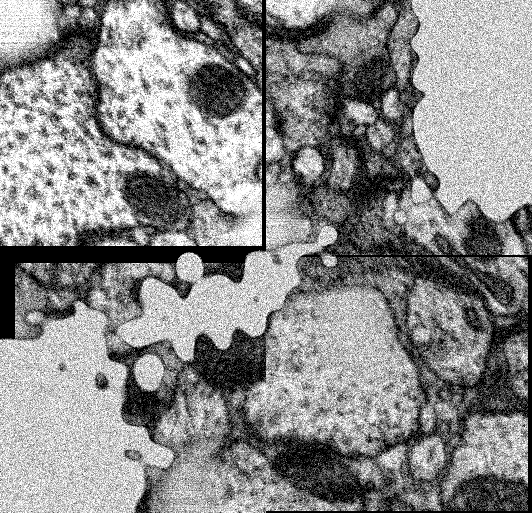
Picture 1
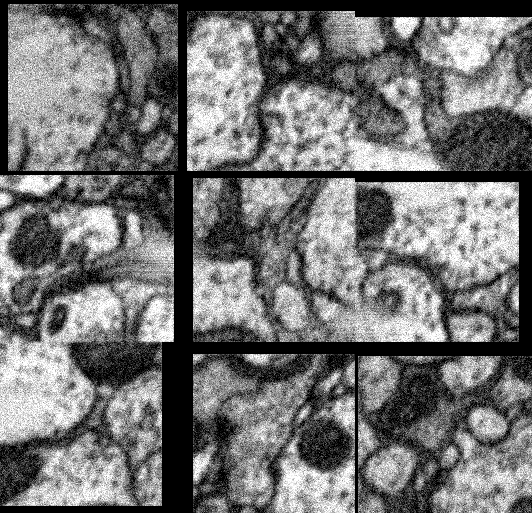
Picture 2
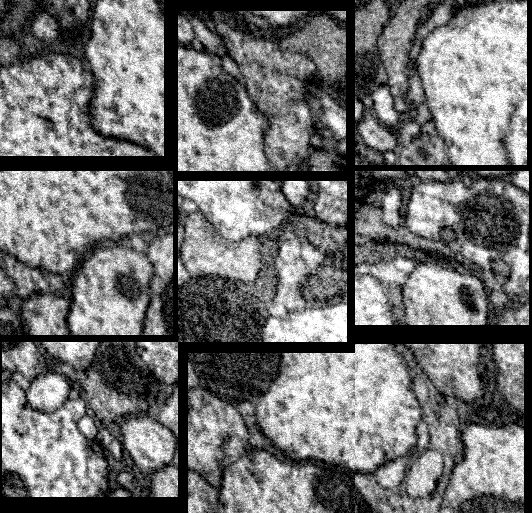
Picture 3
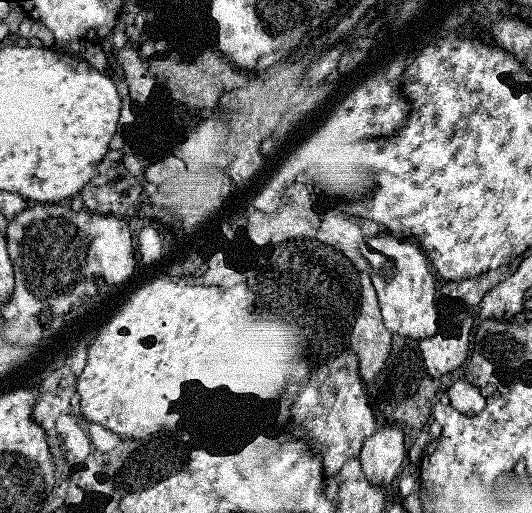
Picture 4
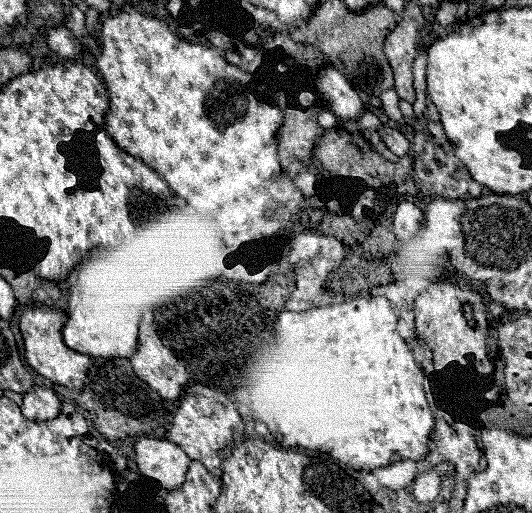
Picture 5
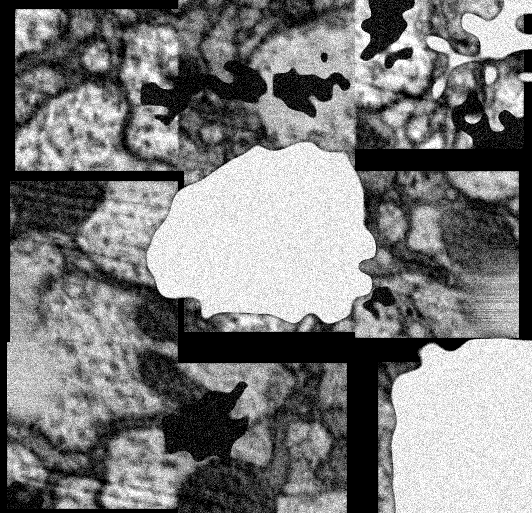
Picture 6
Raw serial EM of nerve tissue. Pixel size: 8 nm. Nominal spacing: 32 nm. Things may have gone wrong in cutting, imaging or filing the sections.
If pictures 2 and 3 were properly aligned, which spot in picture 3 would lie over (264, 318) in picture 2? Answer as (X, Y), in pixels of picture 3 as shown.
(450, 485)

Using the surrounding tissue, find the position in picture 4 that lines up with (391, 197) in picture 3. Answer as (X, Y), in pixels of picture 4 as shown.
(152, 237)

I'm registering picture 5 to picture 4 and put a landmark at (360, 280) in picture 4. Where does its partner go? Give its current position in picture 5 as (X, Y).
(152, 315)

